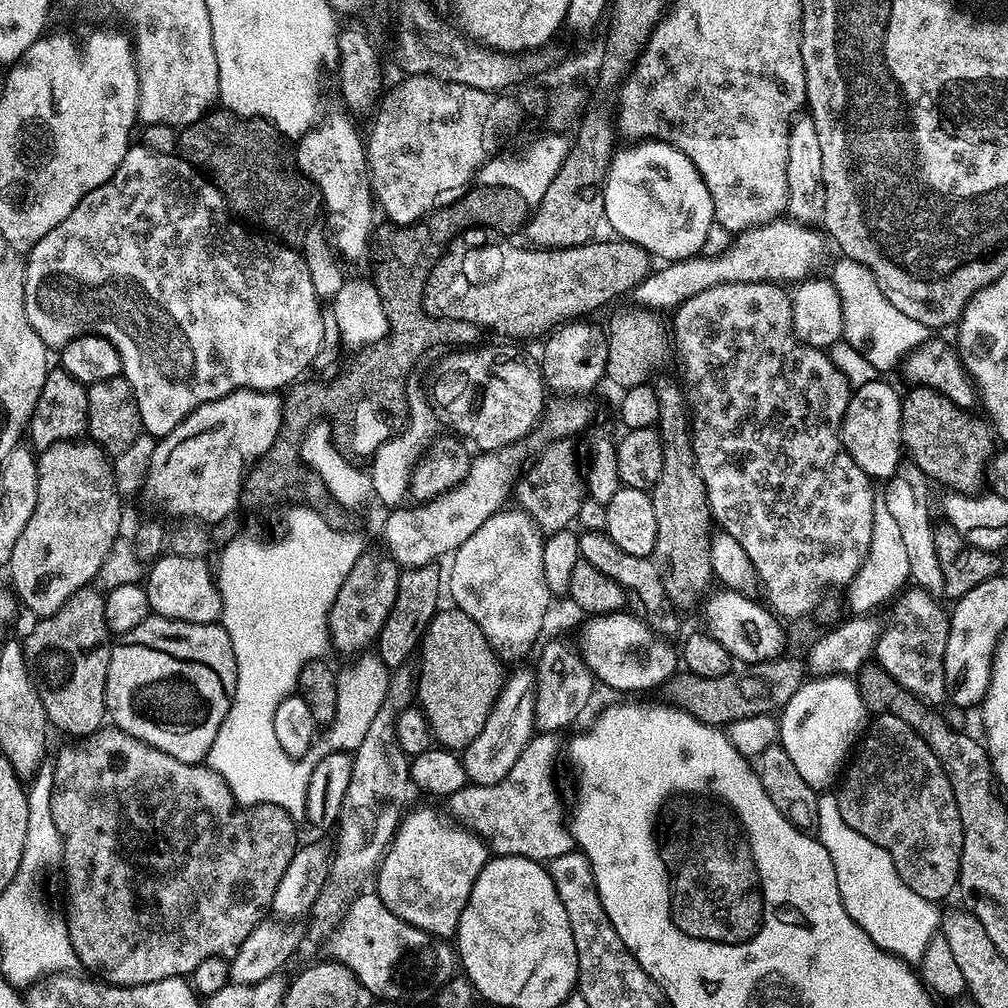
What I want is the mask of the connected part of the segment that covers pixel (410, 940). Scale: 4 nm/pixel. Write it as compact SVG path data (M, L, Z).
M372 890L357 895L348 905L348 911L332 938L331 955L360 979L361 989L367 995L369 992L380 1000L401 1000L404 1004L427 1005L458 972L456 950L447 939L430 936L427 932L410 926L402 918L394 915Z

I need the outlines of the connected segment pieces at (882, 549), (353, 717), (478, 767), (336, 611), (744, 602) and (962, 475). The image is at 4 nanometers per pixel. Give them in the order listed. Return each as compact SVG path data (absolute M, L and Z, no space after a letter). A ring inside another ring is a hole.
M877 498L874 502L874 530L870 530L870 550L866 554L866 562L846 586L849 608L847 611L852 614L875 613L879 604L884 603L890 596L895 597L897 592L909 583L909 580L910 561L906 555L901 528L898 527L894 514L890 514L890 506L886 506L883 498Z
M372 654L361 657L359 660L361 662L354 663L350 668L337 675L338 704L335 706L334 718L317 733L317 737L312 741L311 748L303 756L295 758L292 762L292 764L296 761L300 764L308 764L308 775L311 777L313 776L313 768L326 754L334 752L351 753L362 744L363 736L360 736L361 740L352 740L352 736L356 736L356 732L365 732L366 734L370 730L375 715L378 714L382 702L388 695L391 680L389 668L382 663L378 656ZM336 732L352 732L352 736L348 736L348 744L332 744L332 740L336 740Z
M531 667L516 668L507 673L486 724L473 742L463 749L461 760L471 783L493 785L504 780L513 769L522 750L530 743L536 728L534 702L536 701L536 674Z
M369 554L358 558L350 574L346 575L346 580L342 582L329 610L328 632L331 647L335 651L364 654L375 645L394 606L394 598L398 598L398 578L401 571L399 564L391 558L375 560Z
M719 590L704 604L704 624L703 627L714 638L718 638L718 642L722 642L722 646L726 646L726 650L732 655L733 661L744 663L744 666L753 664L764 664L767 660L775 660L781 655L786 648L786 628L777 617L768 611L767 607L759 599L751 600L751 595L742 592L733 592L731 590Z
M912 386L907 393L903 393L900 405L902 406L902 422L900 423L900 438L903 447L910 455L911 463L918 465L929 478L929 481L945 484L948 490L960 493L975 493L979 484L983 485L986 480L986 469L994 451L994 432L983 419L972 416L969 409L960 408L950 398L946 398L941 392L933 388Z

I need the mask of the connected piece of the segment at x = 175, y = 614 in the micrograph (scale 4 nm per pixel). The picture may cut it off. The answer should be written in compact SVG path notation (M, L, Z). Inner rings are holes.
M164 554L155 559L146 572L148 601L152 612L171 620L191 624L215 624L221 619L224 602L217 577L208 569L207 559L195 556Z

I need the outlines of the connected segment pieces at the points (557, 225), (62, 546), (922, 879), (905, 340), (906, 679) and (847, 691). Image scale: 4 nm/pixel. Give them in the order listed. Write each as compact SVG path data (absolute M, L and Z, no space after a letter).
M608 100L602 101L600 108L590 107L585 107L581 111L574 135L571 137L572 148L566 154L564 164L540 203L535 205L526 225L526 232L540 243L537 245L548 250L573 248L579 244L589 243L597 235L596 227L604 220L602 189L614 149L617 147L618 120L613 112L613 101L612 104Z
M83 439L60 442L43 449L36 465L38 502L34 506L34 514L30 514L30 522L26 522L18 542L14 542L14 554L10 554L6 562L6 571L11 587L16 587L14 592L19 603L23 607L25 604L33 612L33 617L43 618L54 614L79 588L89 587L99 577L102 562L106 562L106 556L110 554L114 542L122 536L122 497L114 482L113 461L109 453L97 444L85 442Z
M880 714L875 719L867 725L835 789L838 810L842 810L842 819L846 821L846 826L850 826L850 830L858 830L862 838L870 838L874 846L882 846L882 850L890 854L894 870L898 870L902 882L906 882L914 894L922 894L922 898L940 902L943 896L951 892L953 895L957 887L963 848L962 820L959 818L950 778L927 742L902 717Z
M845 256L839 259L830 279L842 298L845 343L848 342L876 370L897 367L909 352L931 339L932 330L895 309L882 294L873 274L861 263Z
M912 586L906 591L895 601L897 604L892 610L892 621L883 625L880 640L876 643L875 663L891 683L907 695L916 697L923 705L945 703L944 655L948 616L945 609L944 612L940 609L937 597L930 595L925 588Z
M837 675L816 676L811 679L805 679L796 693L784 703L778 716L778 743L786 750L786 754L790 754L798 774L802 774L809 786L817 790L828 790L837 783L850 753L857 747L870 712L864 705L864 697L860 695L860 686L855 679Z

